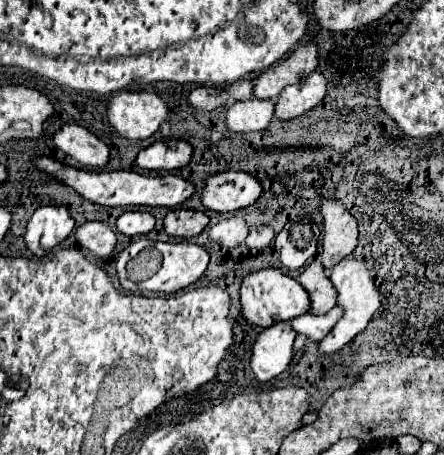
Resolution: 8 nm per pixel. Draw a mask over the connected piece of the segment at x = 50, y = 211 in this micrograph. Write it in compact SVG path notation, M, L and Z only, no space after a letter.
M46 205L38 207L26 227L26 247L36 257L48 255L58 243L62 243L74 231L74 219L66 207Z

